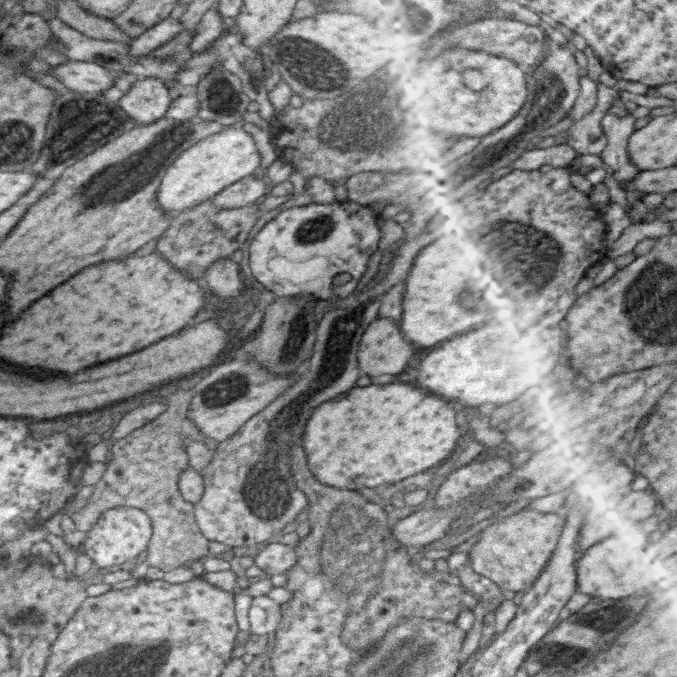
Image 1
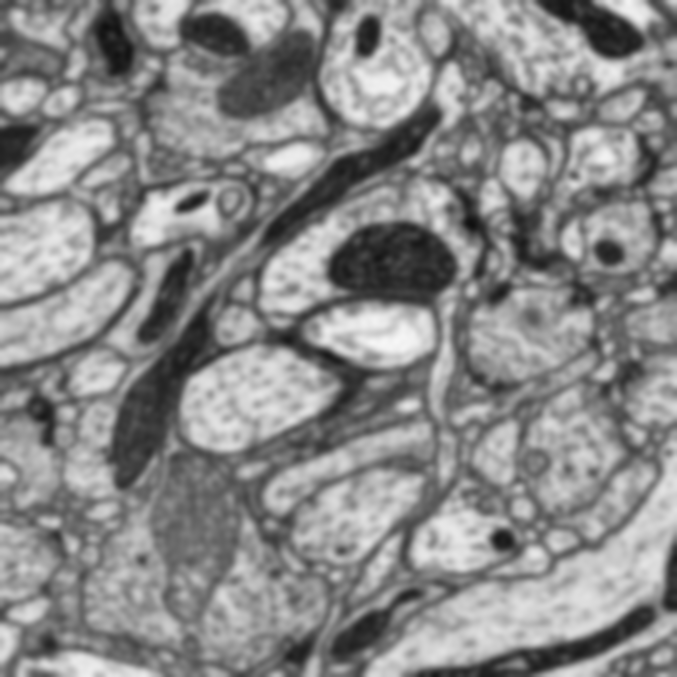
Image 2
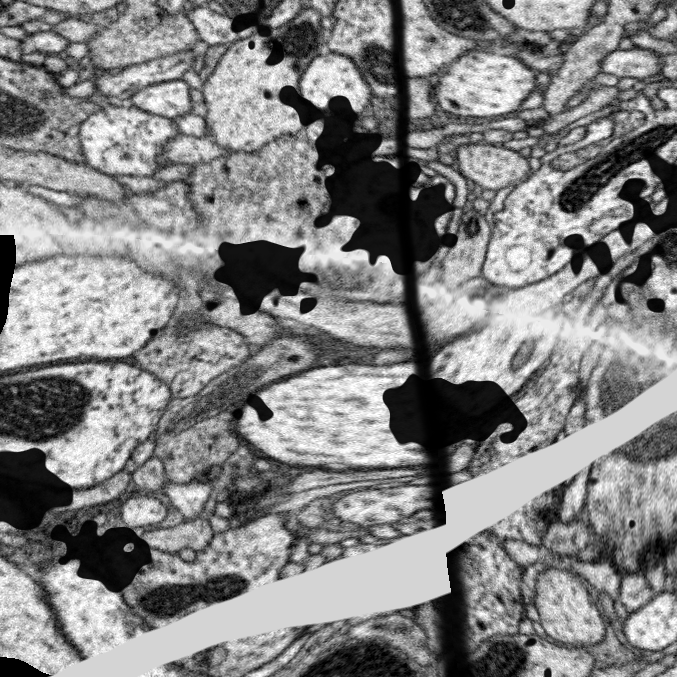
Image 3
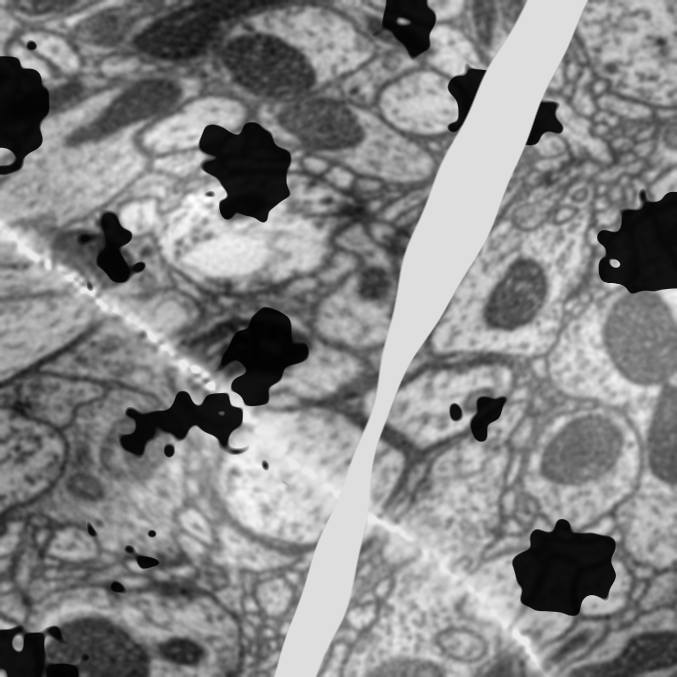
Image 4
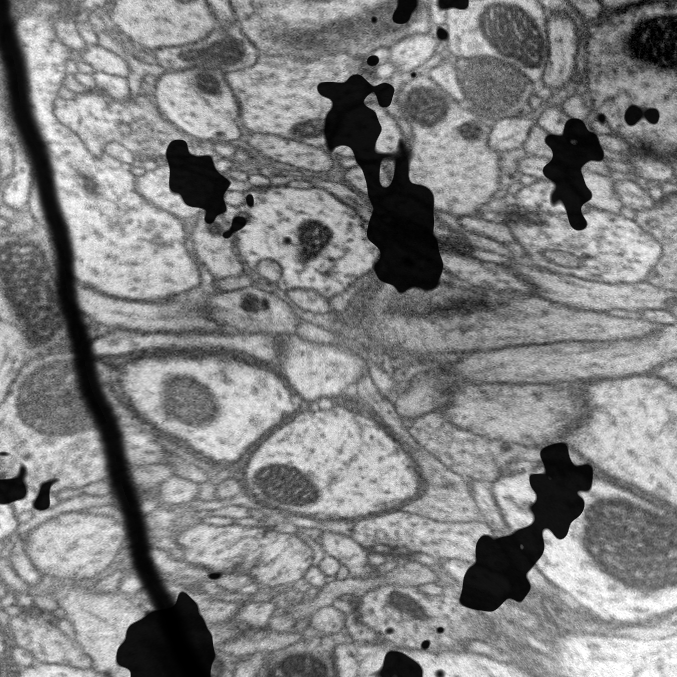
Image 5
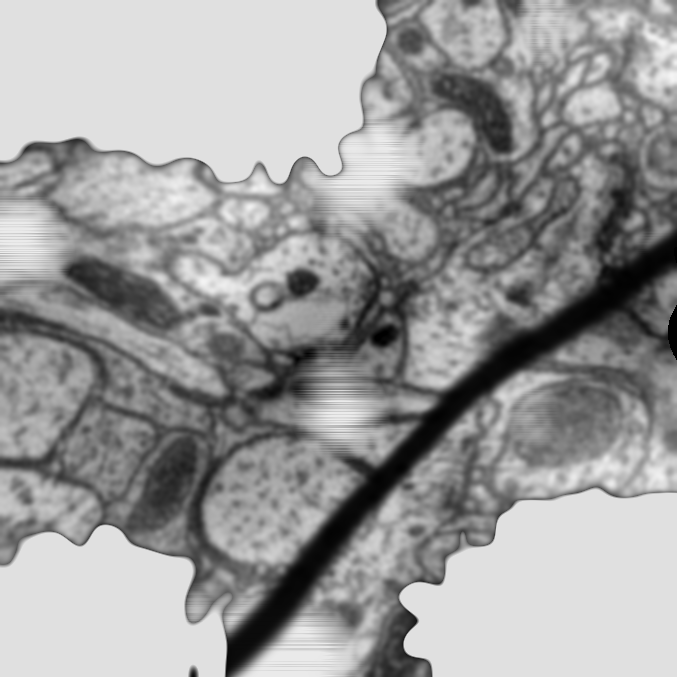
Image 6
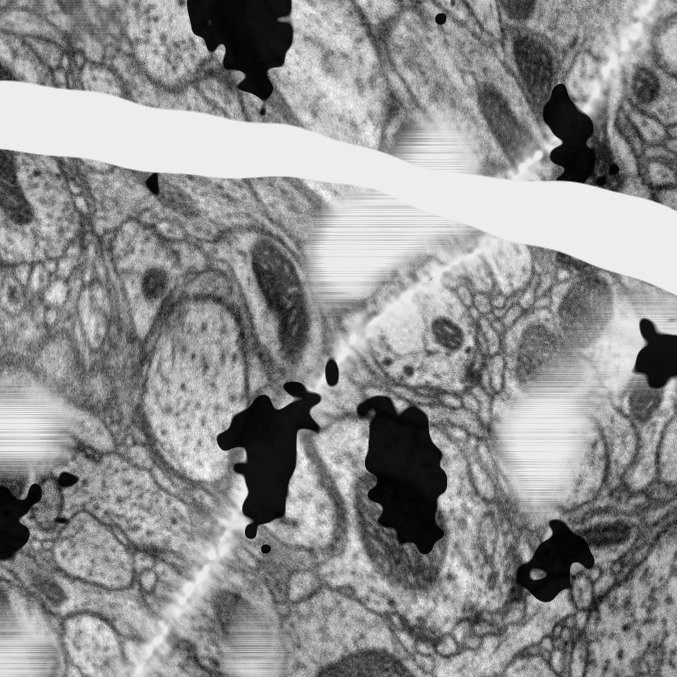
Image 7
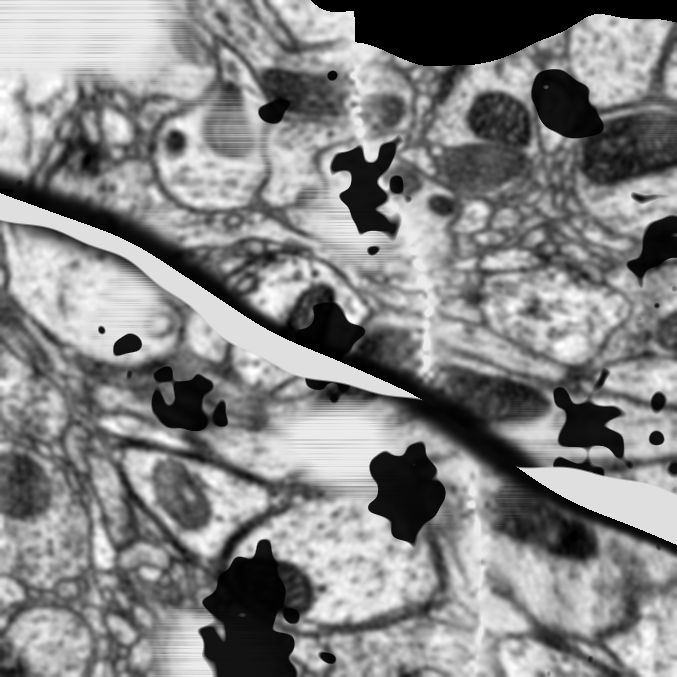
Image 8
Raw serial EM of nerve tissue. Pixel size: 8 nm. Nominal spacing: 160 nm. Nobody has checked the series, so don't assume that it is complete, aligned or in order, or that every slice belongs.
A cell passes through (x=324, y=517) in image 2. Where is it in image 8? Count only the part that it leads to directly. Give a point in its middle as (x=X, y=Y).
(x=57, y=644)

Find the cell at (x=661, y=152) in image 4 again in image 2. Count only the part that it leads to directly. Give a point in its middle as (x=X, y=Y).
(x=520, y=169)

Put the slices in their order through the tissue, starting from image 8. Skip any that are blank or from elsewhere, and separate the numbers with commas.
8, 5, 3, 6, 4, 7, 1, 2

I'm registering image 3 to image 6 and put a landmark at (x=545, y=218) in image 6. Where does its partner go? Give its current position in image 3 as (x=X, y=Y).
(x=613, y=141)

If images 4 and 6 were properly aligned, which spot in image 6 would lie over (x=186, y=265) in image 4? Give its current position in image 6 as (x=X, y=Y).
(x=252, y=324)

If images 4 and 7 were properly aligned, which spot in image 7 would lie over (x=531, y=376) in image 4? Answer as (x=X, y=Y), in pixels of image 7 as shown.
(x=315, y=571)

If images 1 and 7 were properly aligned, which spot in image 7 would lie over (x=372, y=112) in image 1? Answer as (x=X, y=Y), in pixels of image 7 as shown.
(x=558, y=358)

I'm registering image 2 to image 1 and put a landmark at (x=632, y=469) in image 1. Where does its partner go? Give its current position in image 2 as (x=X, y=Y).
(x=510, y=474)

